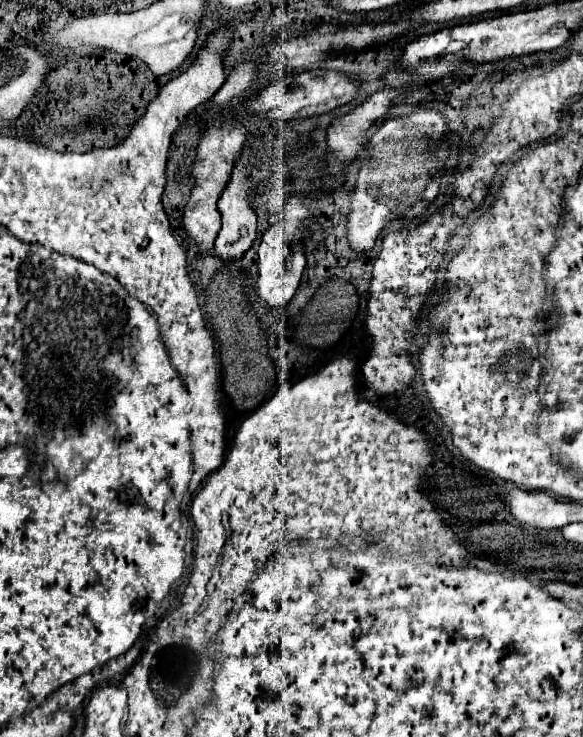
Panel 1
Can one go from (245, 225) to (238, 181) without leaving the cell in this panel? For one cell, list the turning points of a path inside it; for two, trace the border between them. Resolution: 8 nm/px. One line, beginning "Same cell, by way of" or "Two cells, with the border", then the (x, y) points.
Same cell, by way of (234, 205)

